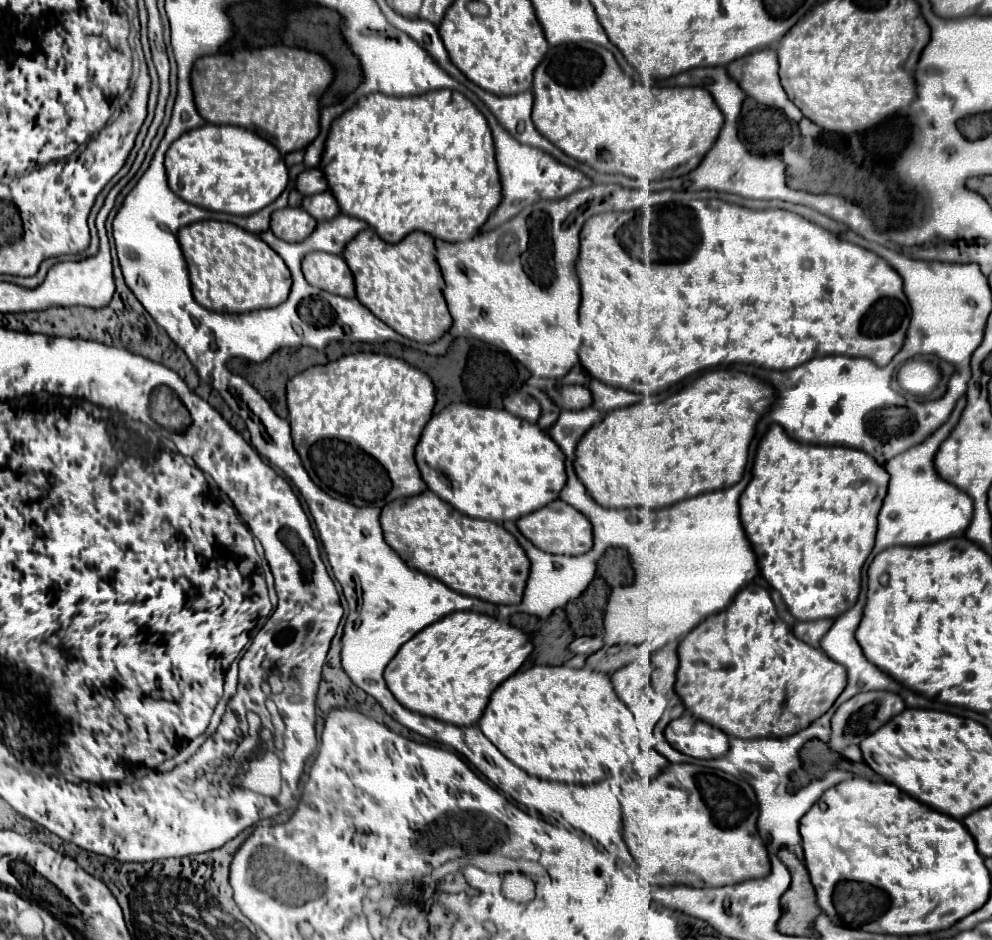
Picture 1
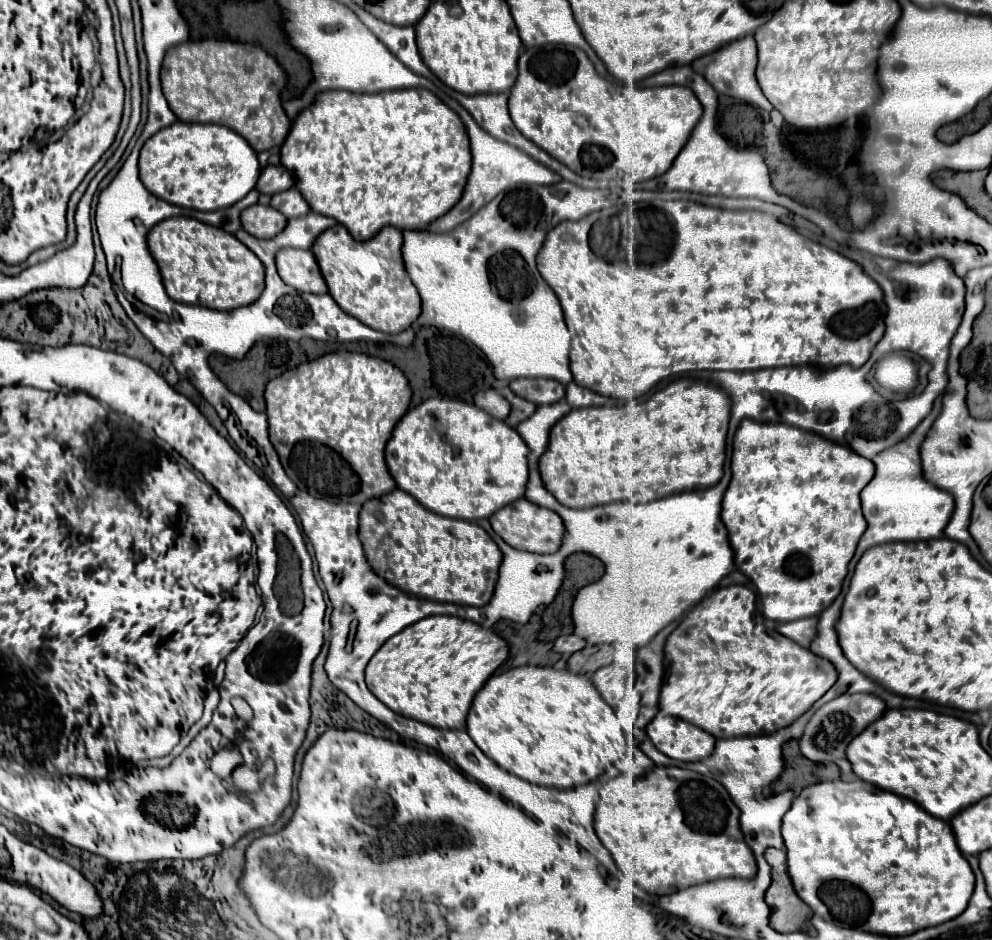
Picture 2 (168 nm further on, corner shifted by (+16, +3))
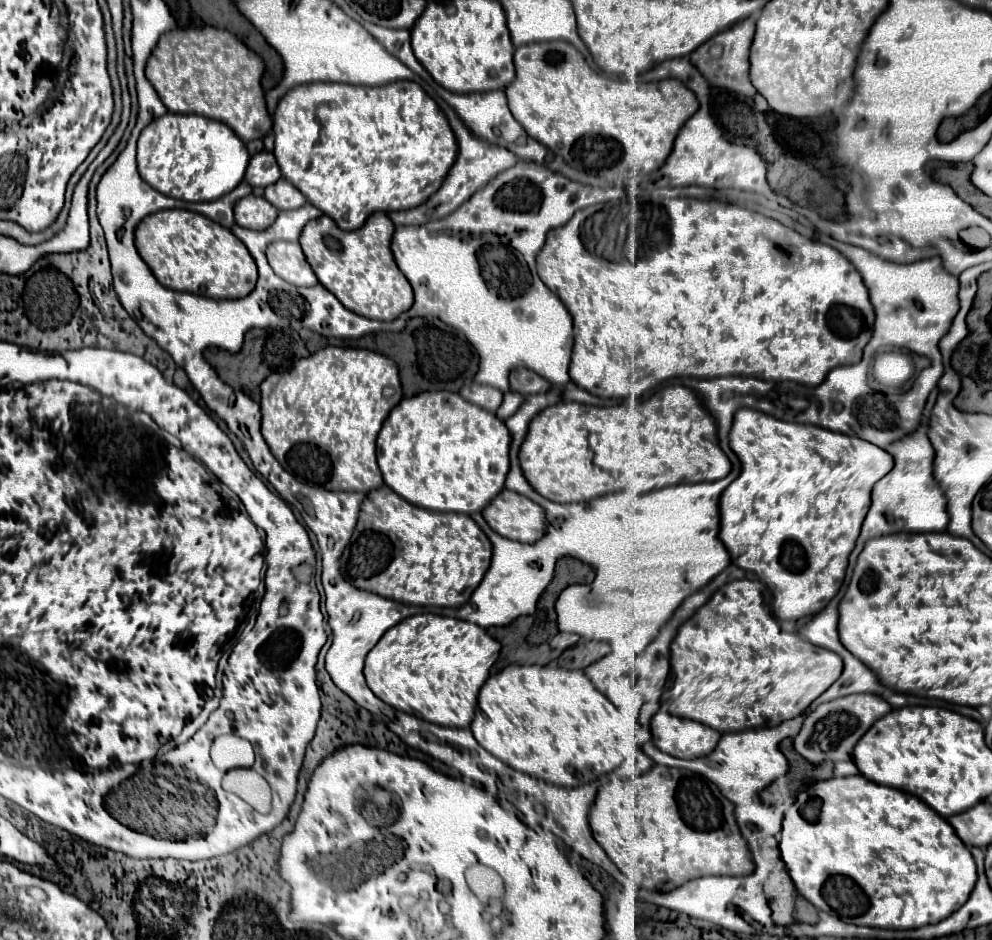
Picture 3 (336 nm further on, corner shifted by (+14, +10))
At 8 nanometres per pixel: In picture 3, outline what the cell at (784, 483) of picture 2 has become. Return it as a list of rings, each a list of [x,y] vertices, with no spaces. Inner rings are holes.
[[[752,408],[734,414],[730,446],[742,462],[742,472],[720,498],[720,540],[736,566],[756,572],[772,588],[772,606],[778,618],[798,620],[820,612],[844,582],[848,556],[870,508],[870,490],[892,470],[892,456],[856,436],[784,422]]]

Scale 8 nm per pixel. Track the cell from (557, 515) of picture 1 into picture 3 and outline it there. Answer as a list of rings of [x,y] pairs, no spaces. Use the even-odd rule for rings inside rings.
[[[502,490],[482,514],[494,532],[516,542],[532,544],[546,532],[546,512],[542,506],[512,490]]]

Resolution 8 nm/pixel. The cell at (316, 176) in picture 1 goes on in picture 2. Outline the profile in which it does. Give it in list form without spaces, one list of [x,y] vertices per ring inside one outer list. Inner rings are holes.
[[[282,165],[264,167],[258,177],[258,185],[256,185],[256,189],[266,195],[274,195],[274,193],[286,191],[290,187],[294,187],[294,179],[290,177],[290,173]]]

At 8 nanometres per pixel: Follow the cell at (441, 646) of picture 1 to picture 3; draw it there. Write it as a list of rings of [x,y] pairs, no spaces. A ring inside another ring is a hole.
[[[416,614],[392,626],[380,638],[380,642],[366,656],[364,676],[370,690],[392,708],[412,716],[420,716],[440,726],[468,728],[474,718],[478,692],[484,680],[488,678],[492,664],[498,660],[498,654],[500,654],[500,642],[494,640],[484,628],[480,628],[474,622],[438,614]]]

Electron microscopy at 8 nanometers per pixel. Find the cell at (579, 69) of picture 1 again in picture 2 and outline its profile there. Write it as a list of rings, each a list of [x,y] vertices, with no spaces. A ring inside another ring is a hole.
[[[544,45],[544,47],[532,47],[532,49],[524,49],[518,57],[518,79],[514,83],[514,87],[510,89],[510,95],[508,95],[508,111],[510,111],[510,117],[516,125],[516,129],[528,137],[530,141],[534,141],[540,149],[548,151],[552,157],[556,157],[560,163],[568,165],[568,169],[572,169],[574,173],[582,175],[582,177],[590,177],[590,179],[618,179],[618,177],[624,177],[626,181],[632,181],[632,183],[640,183],[640,181],[646,181],[646,179],[652,179],[652,177],[658,177],[662,173],[666,173],[674,161],[674,157],[680,153],[680,149],[684,147],[690,131],[696,127],[700,115],[702,115],[702,105],[700,101],[696,99],[696,95],[692,93],[692,89],[688,87],[678,87],[678,85],[670,85],[670,87],[652,87],[652,89],[636,89],[636,87],[630,87],[630,85],[616,85],[612,81],[606,81],[602,79],[594,65],[590,63],[590,59],[586,57],[586,53],[578,47],[572,47],[572,45]]]

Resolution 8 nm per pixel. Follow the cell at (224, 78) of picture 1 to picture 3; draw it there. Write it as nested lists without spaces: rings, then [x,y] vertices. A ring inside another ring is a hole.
[[[206,26],[202,30],[172,30],[166,34],[170,36],[162,36],[158,40],[146,64],[146,76],[170,112],[202,114],[206,118],[226,122],[226,126],[230,126],[244,142],[264,138],[272,132],[274,122],[260,84],[264,74],[264,60],[254,50],[250,50],[228,30],[214,30],[212,26]]]

